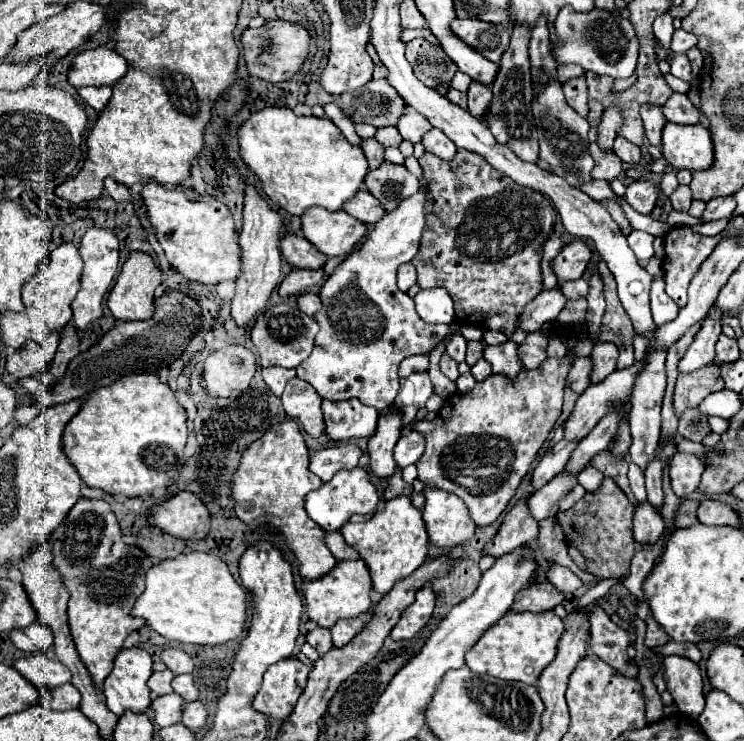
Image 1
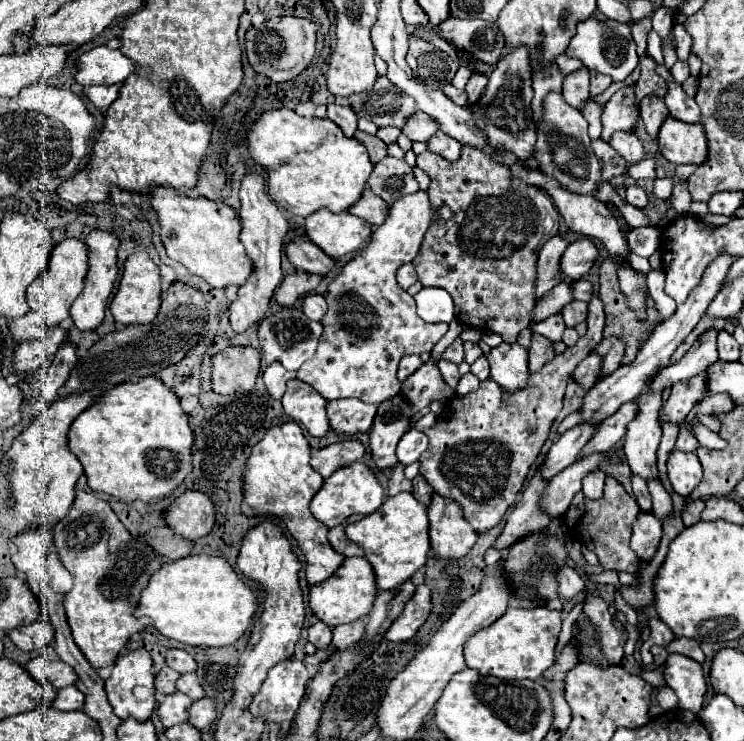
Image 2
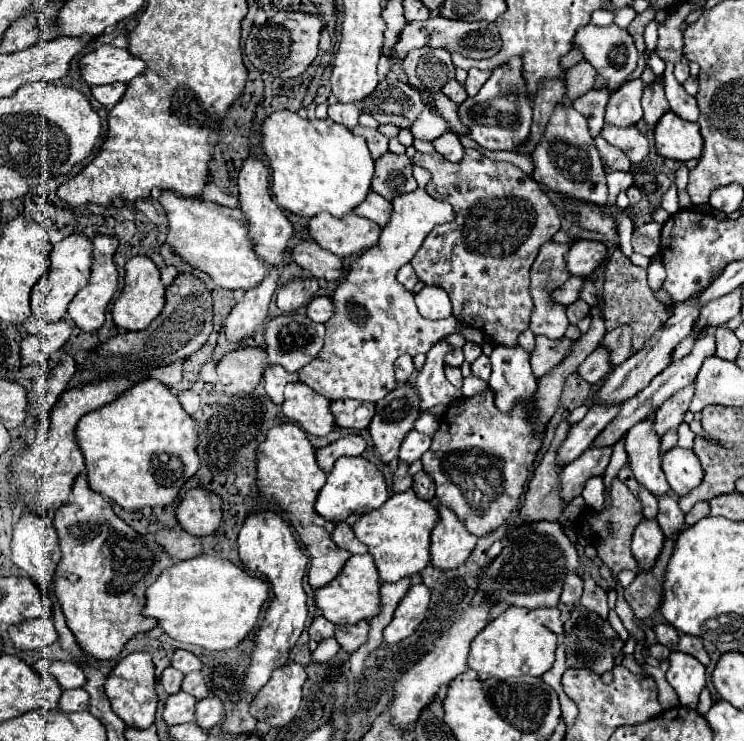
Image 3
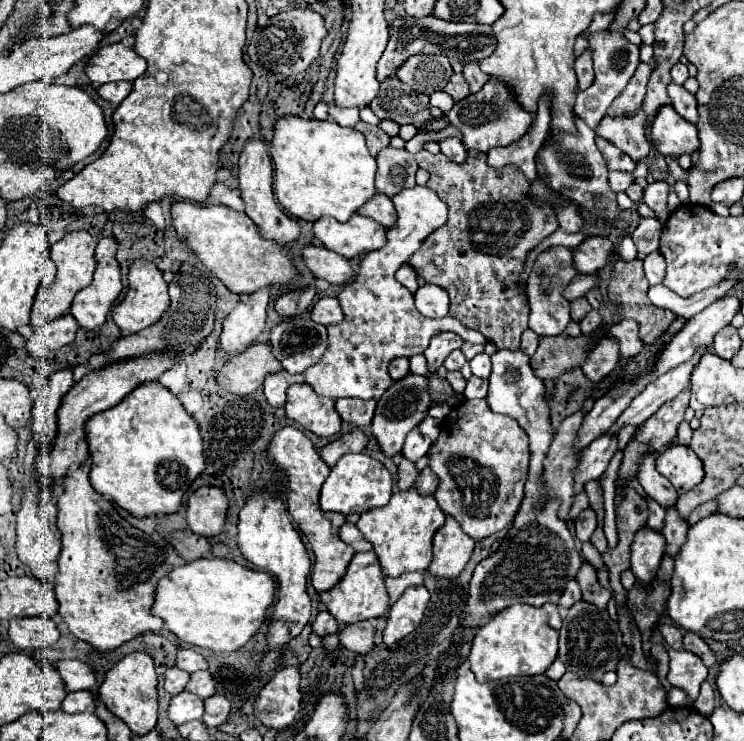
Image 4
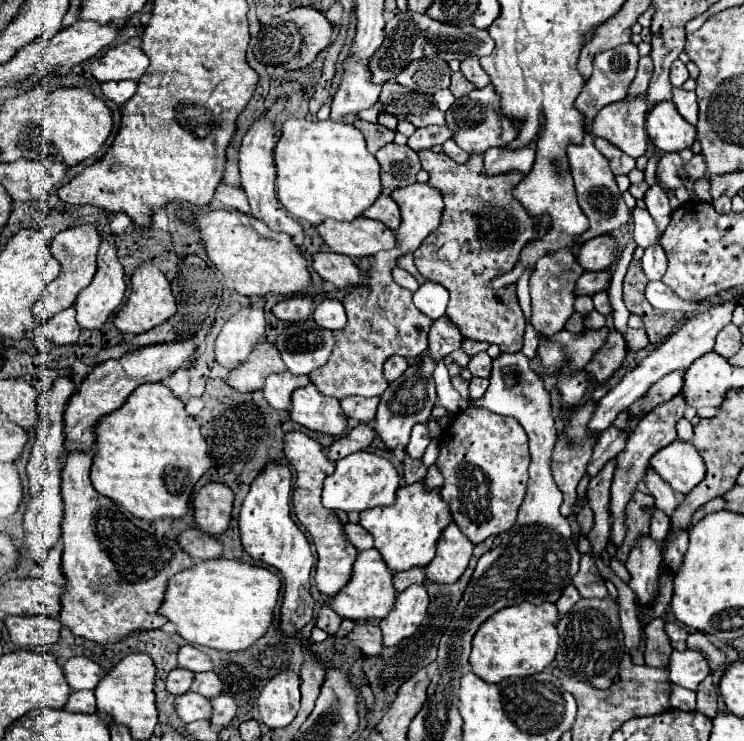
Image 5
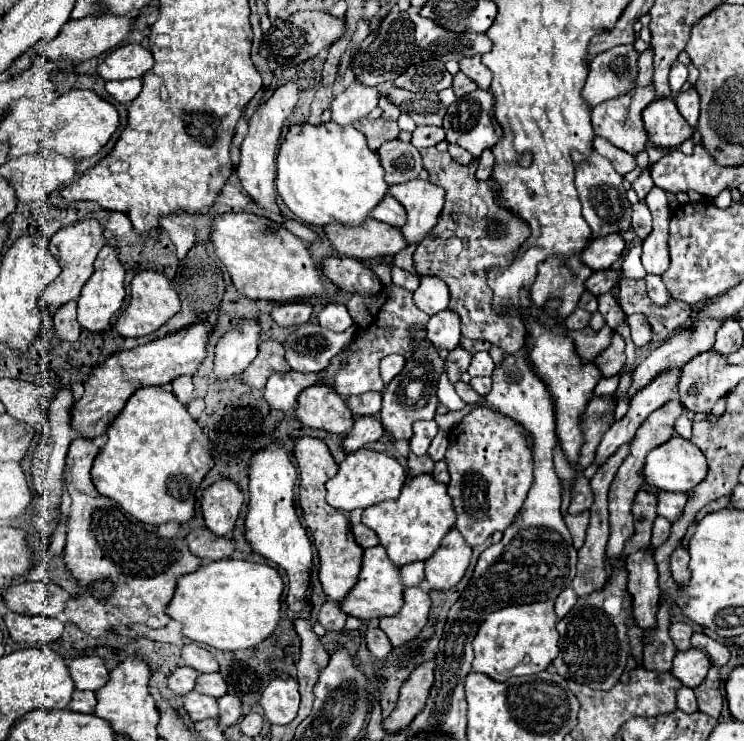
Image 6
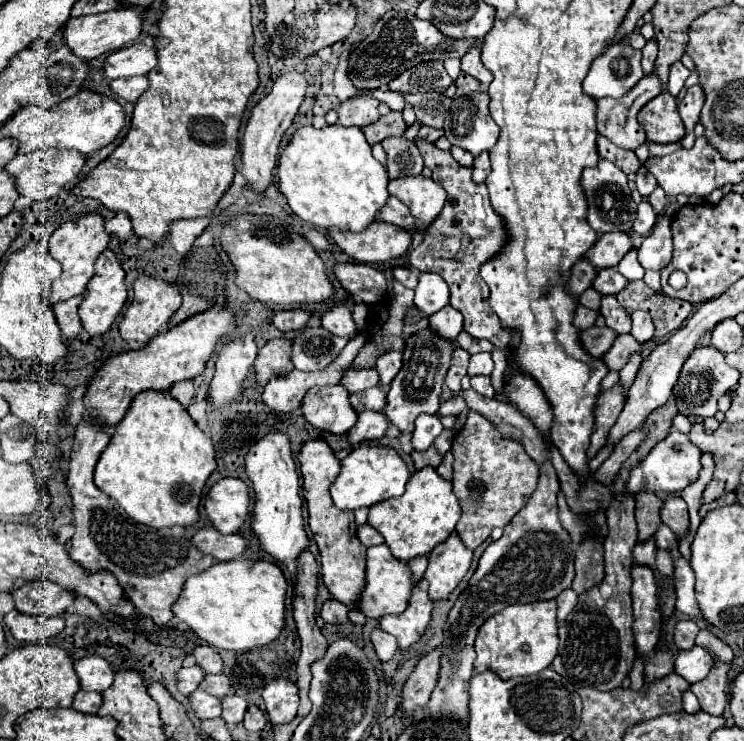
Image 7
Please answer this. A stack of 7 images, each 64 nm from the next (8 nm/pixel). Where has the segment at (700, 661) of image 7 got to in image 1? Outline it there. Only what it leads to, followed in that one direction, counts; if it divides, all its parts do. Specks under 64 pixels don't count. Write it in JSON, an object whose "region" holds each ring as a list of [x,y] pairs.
{"region":[[[668,656],[662,660],[662,664],[664,664],[662,676],[666,682],[666,690],[672,694],[674,704],[682,714],[696,720],[696,716],[704,708],[702,676],[698,664],[682,656]]]}

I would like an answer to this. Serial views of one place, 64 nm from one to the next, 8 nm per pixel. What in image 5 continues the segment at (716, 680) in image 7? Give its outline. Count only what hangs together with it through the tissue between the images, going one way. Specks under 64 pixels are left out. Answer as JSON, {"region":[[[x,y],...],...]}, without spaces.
{"region":[[[706,676],[696,692],[696,710],[704,716],[714,718],[718,714],[718,688],[712,682],[712,676]]]}

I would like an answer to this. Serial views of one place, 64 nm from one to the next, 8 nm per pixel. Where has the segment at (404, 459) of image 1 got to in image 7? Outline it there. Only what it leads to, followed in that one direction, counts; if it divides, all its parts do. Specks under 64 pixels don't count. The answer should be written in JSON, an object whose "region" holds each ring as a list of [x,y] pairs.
{"region":[[[434,414],[434,416],[418,416],[416,418],[416,424],[414,424],[414,434],[412,434],[412,446],[414,450],[418,452],[424,452],[432,446],[434,438],[442,432],[442,424],[440,424],[440,418]]]}

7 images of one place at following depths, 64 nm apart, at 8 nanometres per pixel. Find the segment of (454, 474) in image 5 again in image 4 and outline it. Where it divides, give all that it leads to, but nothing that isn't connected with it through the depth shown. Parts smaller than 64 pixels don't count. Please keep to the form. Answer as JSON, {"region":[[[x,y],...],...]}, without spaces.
{"region":[[[462,400],[442,420],[440,436],[428,452],[428,466],[440,484],[434,492],[440,508],[456,516],[462,530],[478,540],[504,530],[516,516],[528,476],[528,436],[510,416],[494,414],[486,400]]]}

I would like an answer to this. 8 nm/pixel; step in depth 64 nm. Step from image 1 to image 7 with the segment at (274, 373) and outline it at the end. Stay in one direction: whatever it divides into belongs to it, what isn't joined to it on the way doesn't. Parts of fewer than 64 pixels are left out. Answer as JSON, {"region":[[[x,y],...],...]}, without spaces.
{"region":[[[360,332],[356,338],[352,338],[344,346],[340,356],[336,356],[336,362],[332,362],[328,368],[324,368],[320,372],[292,370],[284,376],[274,376],[272,380],[268,380],[268,384],[264,388],[264,394],[262,394],[264,404],[276,412],[292,412],[292,410],[300,408],[304,394],[312,386],[334,386],[334,384],[338,384],[342,370],[352,366],[356,354],[366,344],[366,338],[368,338],[366,332]]]}

